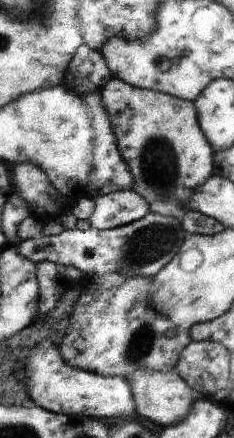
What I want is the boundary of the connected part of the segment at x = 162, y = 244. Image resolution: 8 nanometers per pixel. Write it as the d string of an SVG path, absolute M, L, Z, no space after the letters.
M148 213L136 222L115 229L96 230L91 227L87 231L63 230L59 236L42 234L37 239L19 241L16 250L22 258L31 259L35 264L50 261L65 267L77 266L86 273L141 276L151 281L172 262L187 236L179 217Z

